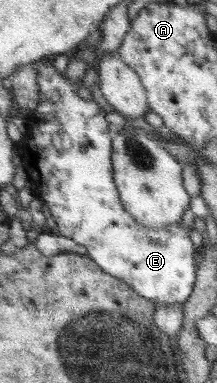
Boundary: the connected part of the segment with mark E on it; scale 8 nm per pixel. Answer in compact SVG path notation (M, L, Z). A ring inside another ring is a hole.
M43 60L35 63L39 101L33 113L26 116L30 124L29 133L23 136L19 147L22 169L28 173L31 182L31 195L41 198L50 208L58 227L58 233L83 245L87 257L98 263L102 270L113 277L122 278L132 285L141 297L154 301L157 305L184 303L189 299L195 281L195 261L193 243L185 224L174 227L154 228L141 225L122 205L113 169L113 135L110 123L106 121L106 112L96 102L85 100L77 94L78 83L72 83L66 74L60 73L53 61ZM53 135L69 137L69 149L57 149L53 144Z

